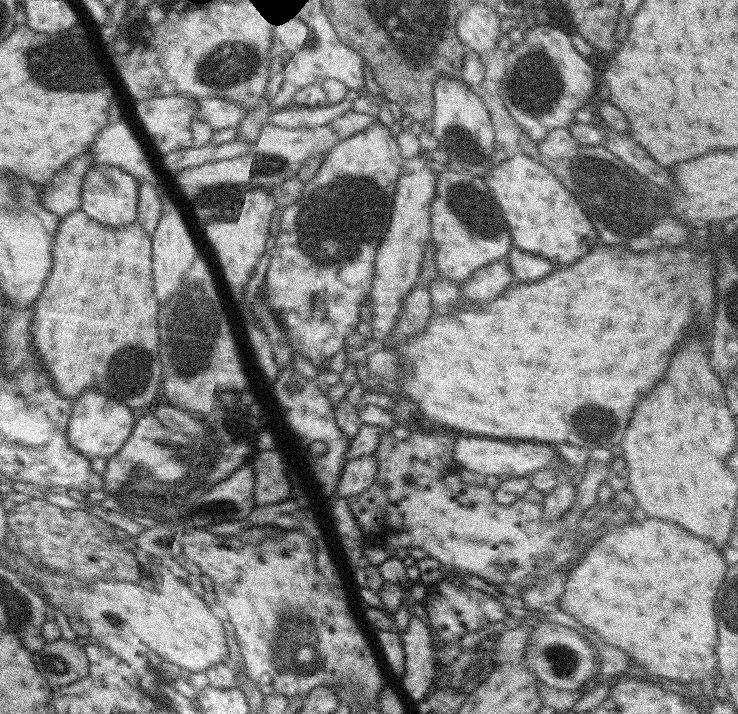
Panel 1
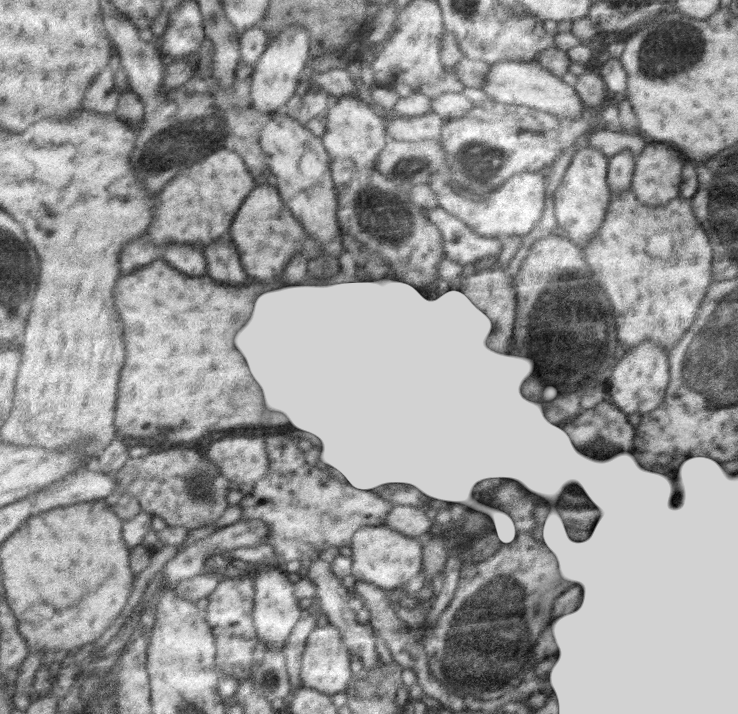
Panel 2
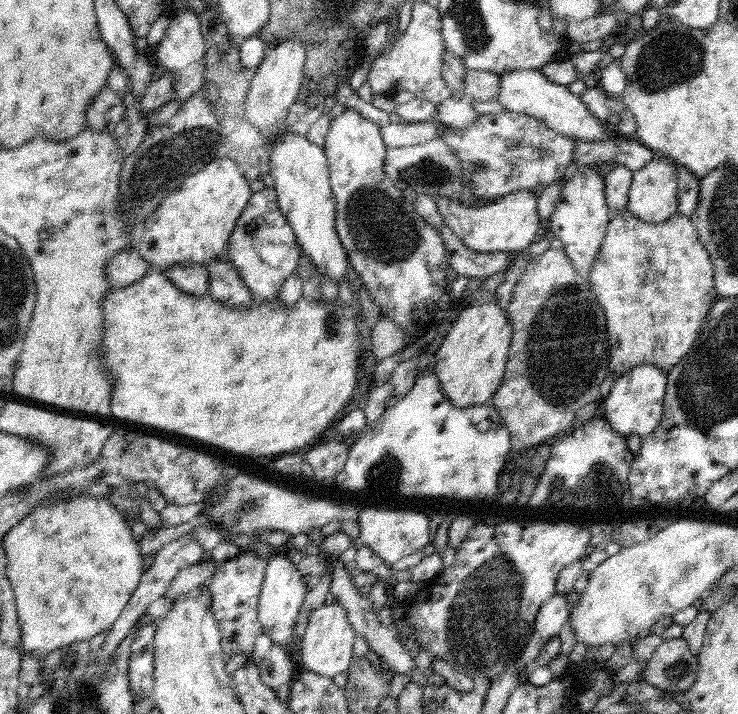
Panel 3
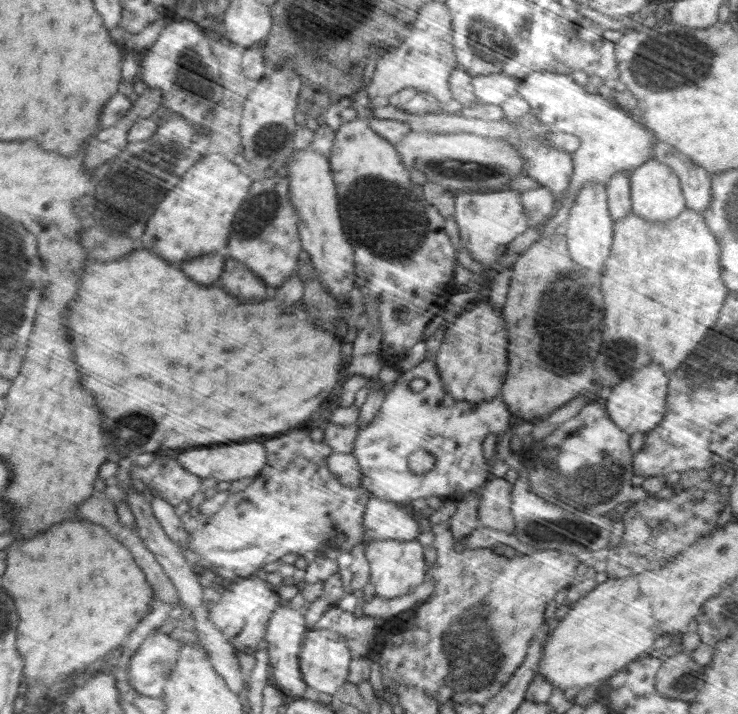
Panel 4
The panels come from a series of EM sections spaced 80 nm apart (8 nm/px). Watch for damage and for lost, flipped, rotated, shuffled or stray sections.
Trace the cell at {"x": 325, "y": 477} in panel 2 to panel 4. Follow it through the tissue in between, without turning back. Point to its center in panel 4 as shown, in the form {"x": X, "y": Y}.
{"x": 295, "y": 506}

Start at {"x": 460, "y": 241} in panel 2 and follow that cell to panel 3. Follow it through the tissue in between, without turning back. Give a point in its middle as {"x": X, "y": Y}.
{"x": 461, "y": 261}

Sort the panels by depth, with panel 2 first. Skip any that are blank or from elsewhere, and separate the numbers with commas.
2, 3, 4, 1

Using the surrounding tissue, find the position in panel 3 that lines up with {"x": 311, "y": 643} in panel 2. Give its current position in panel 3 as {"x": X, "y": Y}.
{"x": 315, "y": 622}

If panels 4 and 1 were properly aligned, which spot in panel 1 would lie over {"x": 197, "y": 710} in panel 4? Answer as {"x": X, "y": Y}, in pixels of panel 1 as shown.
{"x": 510, "y": 706}

